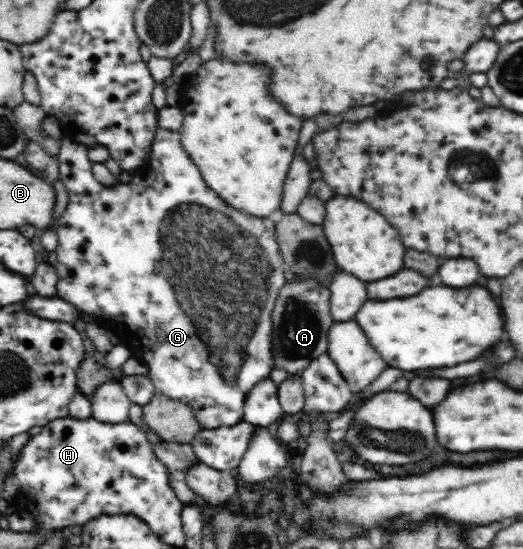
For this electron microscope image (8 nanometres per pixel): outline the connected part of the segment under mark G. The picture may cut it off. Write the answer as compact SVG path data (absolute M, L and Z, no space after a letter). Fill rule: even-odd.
M158 128L154 141L151 145L151 152L146 157L148 159L148 165L144 165L144 173L142 173L142 177L138 175L138 177L134 177L132 179L132 183L130 185L126 185L126 183L114 183L112 187L104 187L104 184L100 183L98 180L94 178L94 174L92 172L92 163L90 162L87 148L82 144L76 144L72 142L70 139L66 137L61 138L61 147L60 152L58 153L58 162L60 162L60 180L64 184L66 188L66 192L68 192L68 204L59 218L58 222L58 245L55 249L57 263L54 265L58 281L57 281L57 289L56 289L56 298L60 298L65 300L71 305L78 307L80 311L84 311L84 313L88 313L88 315L94 315L96 319L100 319L100 321L108 321L114 329L116 329L116 333L118 333L119 341L127 346L128 349L136 349L136 351L132 351L132 356L139 359L146 367L148 367L149 378L153 381L153 384L156 385L156 389L160 389L164 395L167 395L168 398L172 398L182 402L186 405L189 405L198 420L201 428L204 430L216 430L222 427L231 427L237 425L243 421L243 403L246 399L246 395L249 394L250 387L256 386L258 382L262 382L262 379L268 379L270 373L274 369L274 357L272 355L272 341L270 341L273 331L273 323L272 323L272 311L274 309L274 305L276 303L278 294L280 289L286 285L286 276L287 271L282 261L282 256L280 255L279 243L277 242L277 238L275 237L275 223L271 221L269 218L256 218L252 215L242 215L242 211L238 211L238 209L234 209L234 207L230 205L226 205L226 202L223 201L220 196L215 194L213 190L207 187L206 182L202 178L198 167L190 160L190 156L187 155L187 152L184 150L181 135L178 131L168 131L166 129Z

